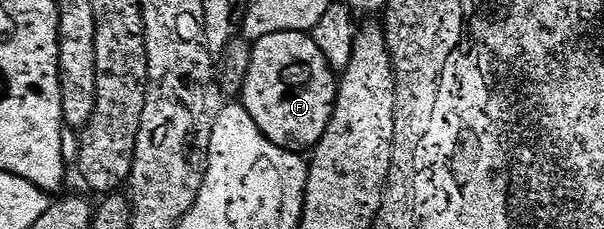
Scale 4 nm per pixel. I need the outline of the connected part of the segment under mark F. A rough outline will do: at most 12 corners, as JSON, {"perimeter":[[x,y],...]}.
{"perimeter":[[299,30],[252,45],[242,103],[279,148],[311,149],[337,77]]}

